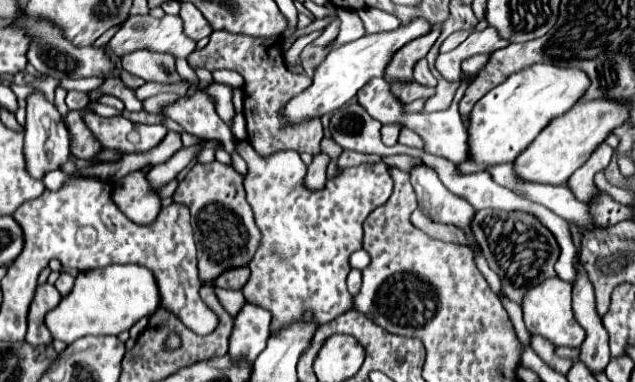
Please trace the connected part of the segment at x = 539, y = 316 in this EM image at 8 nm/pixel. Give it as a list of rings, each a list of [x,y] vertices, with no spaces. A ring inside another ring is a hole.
[[[551,277],[541,281],[539,285],[531,287],[523,295],[523,319],[527,329],[533,335],[541,335],[553,345],[563,345],[563,347],[581,347],[585,341],[585,331],[583,327],[575,321],[573,311],[571,311],[571,283]]]

